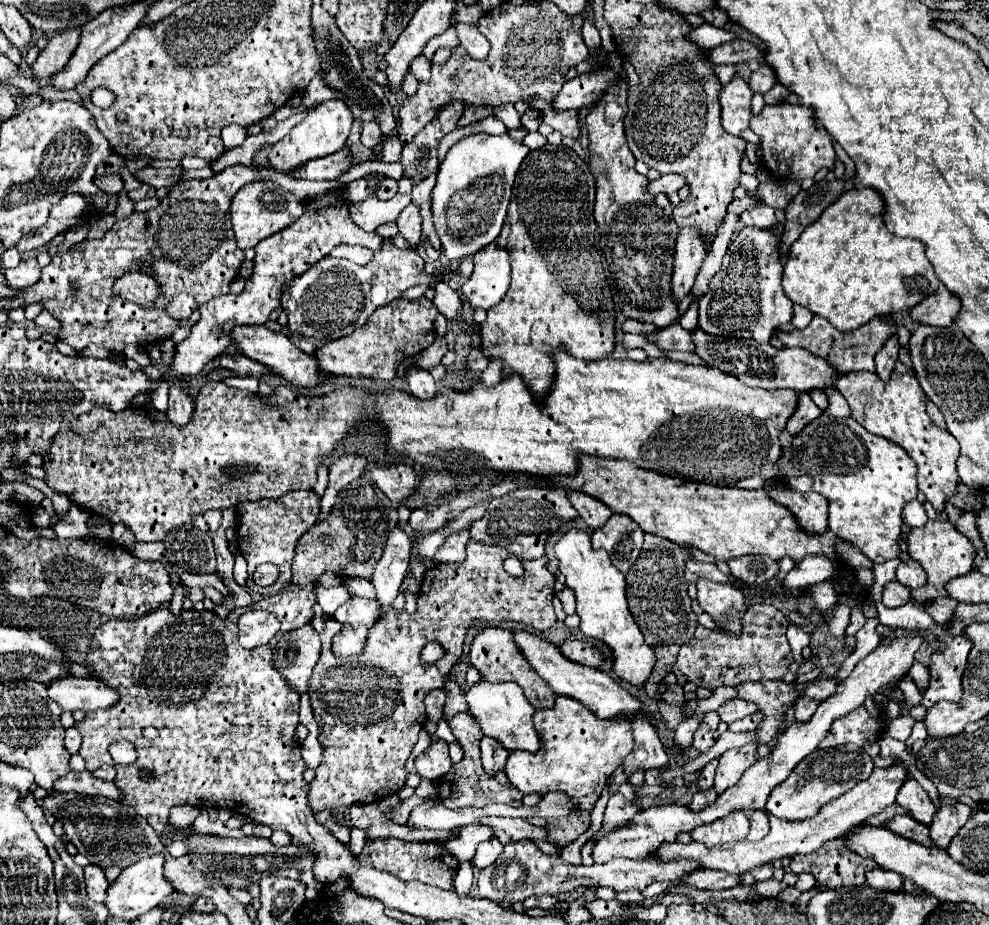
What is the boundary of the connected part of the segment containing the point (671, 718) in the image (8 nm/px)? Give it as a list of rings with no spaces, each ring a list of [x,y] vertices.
[[[661,700],[657,702],[657,706],[659,706],[659,712],[661,712],[661,716],[663,716],[663,724],[665,724],[665,728],[667,728],[669,732],[675,732],[677,724],[683,720],[681,706],[669,706],[669,704],[661,702]]]

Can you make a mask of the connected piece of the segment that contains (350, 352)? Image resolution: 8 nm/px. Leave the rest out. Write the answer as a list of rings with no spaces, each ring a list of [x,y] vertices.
[[[399,298],[391,304],[377,308],[369,322],[363,328],[357,328],[353,334],[333,340],[317,350],[315,358],[323,372],[331,376],[349,376],[349,378],[369,378],[369,380],[393,380],[397,376],[399,364],[423,352],[435,340],[435,316],[437,308],[427,298]]]

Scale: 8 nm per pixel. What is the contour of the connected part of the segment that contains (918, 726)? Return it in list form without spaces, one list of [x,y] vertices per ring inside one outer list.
[[[922,721],[917,722],[911,732],[910,737],[906,740],[907,747],[911,747],[915,740],[926,740],[928,738],[927,729]]]

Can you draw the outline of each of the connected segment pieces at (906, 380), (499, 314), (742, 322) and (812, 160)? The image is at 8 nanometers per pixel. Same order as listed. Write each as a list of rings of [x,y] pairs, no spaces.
[[[867,371],[844,374],[837,380],[837,390],[845,396],[851,406],[853,418],[869,432],[883,436],[899,444],[917,464],[919,470],[919,490],[927,496],[937,512],[945,510],[947,498],[957,494],[959,476],[955,472],[955,460],[959,456],[957,440],[947,432],[937,428],[925,412],[925,392],[921,390],[913,372],[897,374],[885,384],[876,373]]]
[[[547,144],[527,154],[515,180],[507,220],[497,238],[499,246],[511,252],[511,286],[505,298],[487,310],[487,320],[481,324],[481,352],[489,360],[503,362],[503,376],[523,376],[523,382],[535,396],[547,396],[547,388],[553,384],[555,348],[565,348],[565,352],[581,360],[603,360],[615,350],[615,304],[595,248],[597,224],[593,204],[595,178],[589,164],[575,150],[563,144]]]
[[[741,226],[733,238],[721,270],[713,276],[709,292],[699,302],[699,328],[711,336],[769,342],[775,328],[791,322],[793,302],[781,288],[783,260],[779,256],[777,230],[757,230]]]
[[[767,104],[759,116],[755,116],[749,128],[761,138],[761,162],[771,176],[783,176],[793,182],[815,176],[821,168],[833,170],[835,150],[825,130],[815,128],[813,108],[799,104]]]

